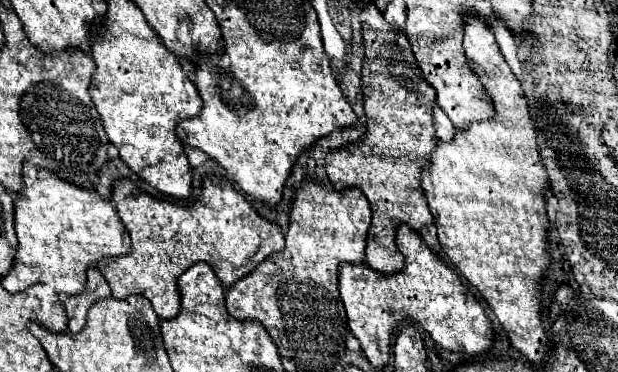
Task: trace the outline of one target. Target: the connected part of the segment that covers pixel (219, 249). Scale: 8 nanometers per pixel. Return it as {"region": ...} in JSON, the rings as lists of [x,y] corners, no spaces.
{"region":[[[207,174],[195,204],[187,206],[153,198],[127,178],[113,182],[111,200],[129,230],[131,252],[127,256],[101,260],[99,270],[109,282],[115,298],[123,300],[131,294],[141,294],[153,304],[157,316],[163,320],[175,318],[179,312],[181,300],[177,278],[191,264],[205,260],[213,266],[217,278],[225,286],[231,286],[247,276],[269,254],[279,252],[285,246],[285,238],[277,224],[259,216],[251,202],[219,174]]]}

